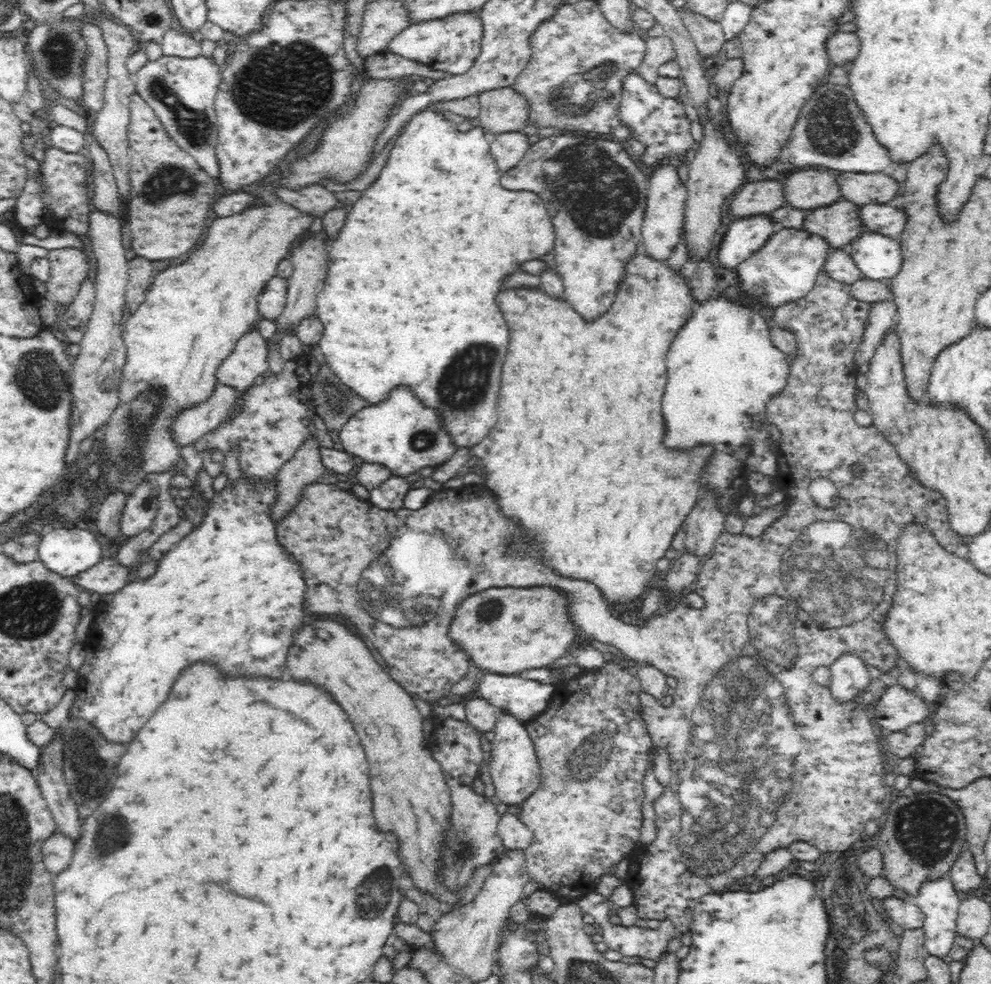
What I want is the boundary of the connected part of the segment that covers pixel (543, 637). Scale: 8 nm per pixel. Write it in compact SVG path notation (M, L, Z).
M551 586L489 588L468 596L457 606L456 614L450 622L449 635L456 645L464 649L468 658L474 661L481 674L516 675L534 668L551 668L558 658L567 654L578 633L568 608L570 605L566 595Z

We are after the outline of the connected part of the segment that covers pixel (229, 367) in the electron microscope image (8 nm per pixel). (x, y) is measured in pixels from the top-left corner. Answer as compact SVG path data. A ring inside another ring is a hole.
M259 330L247 331L238 340L228 358L222 360L216 372L218 384L234 387L236 392L244 392L254 384L258 376L269 370L267 340Z

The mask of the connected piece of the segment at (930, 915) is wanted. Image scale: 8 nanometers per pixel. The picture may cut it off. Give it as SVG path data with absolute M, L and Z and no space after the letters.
M944 876L931 881L925 880L918 894L911 898L911 901L925 914L922 929L924 929L924 949L926 949L927 954L947 959L957 935L956 920L961 902L960 892L954 889L949 877Z

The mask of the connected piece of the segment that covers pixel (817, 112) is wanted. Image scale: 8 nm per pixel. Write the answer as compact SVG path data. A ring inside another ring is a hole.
M821 83L804 103L791 132L790 162L798 168L831 168L842 172L890 172L895 162L880 145L849 86Z

